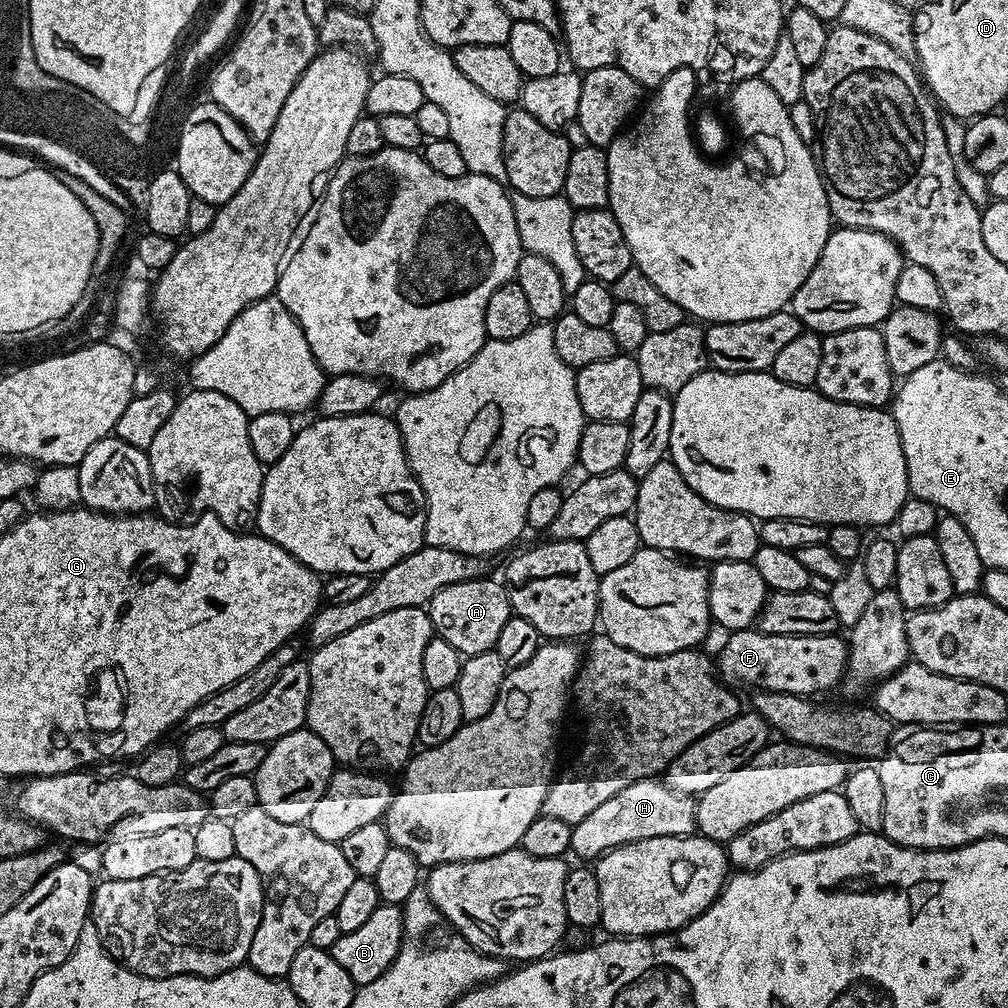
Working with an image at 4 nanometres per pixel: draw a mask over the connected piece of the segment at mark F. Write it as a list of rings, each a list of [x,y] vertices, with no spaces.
[[[759,630],[734,632],[727,637],[718,660],[718,676],[729,685],[749,684],[749,689],[785,692],[811,697],[843,681],[848,667],[848,645],[840,634],[831,636],[787,636]]]

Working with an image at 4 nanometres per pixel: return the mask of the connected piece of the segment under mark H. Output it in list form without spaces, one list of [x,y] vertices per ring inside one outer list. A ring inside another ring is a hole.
[[[649,778],[618,790],[614,798],[602,802],[582,822],[572,825],[571,855],[581,856],[581,861],[595,862],[623,844],[646,838],[663,836],[690,836],[696,832],[696,800],[667,788],[660,778]]]

